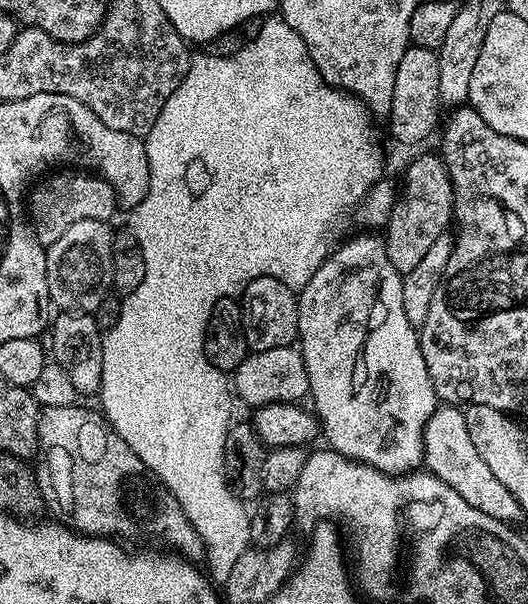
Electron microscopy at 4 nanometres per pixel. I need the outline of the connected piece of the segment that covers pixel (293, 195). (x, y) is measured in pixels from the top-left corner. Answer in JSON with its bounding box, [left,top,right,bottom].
[97,16,385,583]

